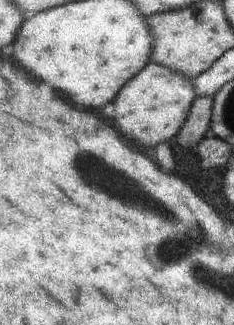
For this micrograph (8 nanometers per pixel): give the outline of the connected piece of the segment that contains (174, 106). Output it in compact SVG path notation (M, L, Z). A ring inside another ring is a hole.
M155 63L147 65L125 88L127 90L123 90L123 94L117 98L115 120L123 134L135 138L145 146L157 146L179 135L189 118L193 102L198 98L194 78L169 66Z

